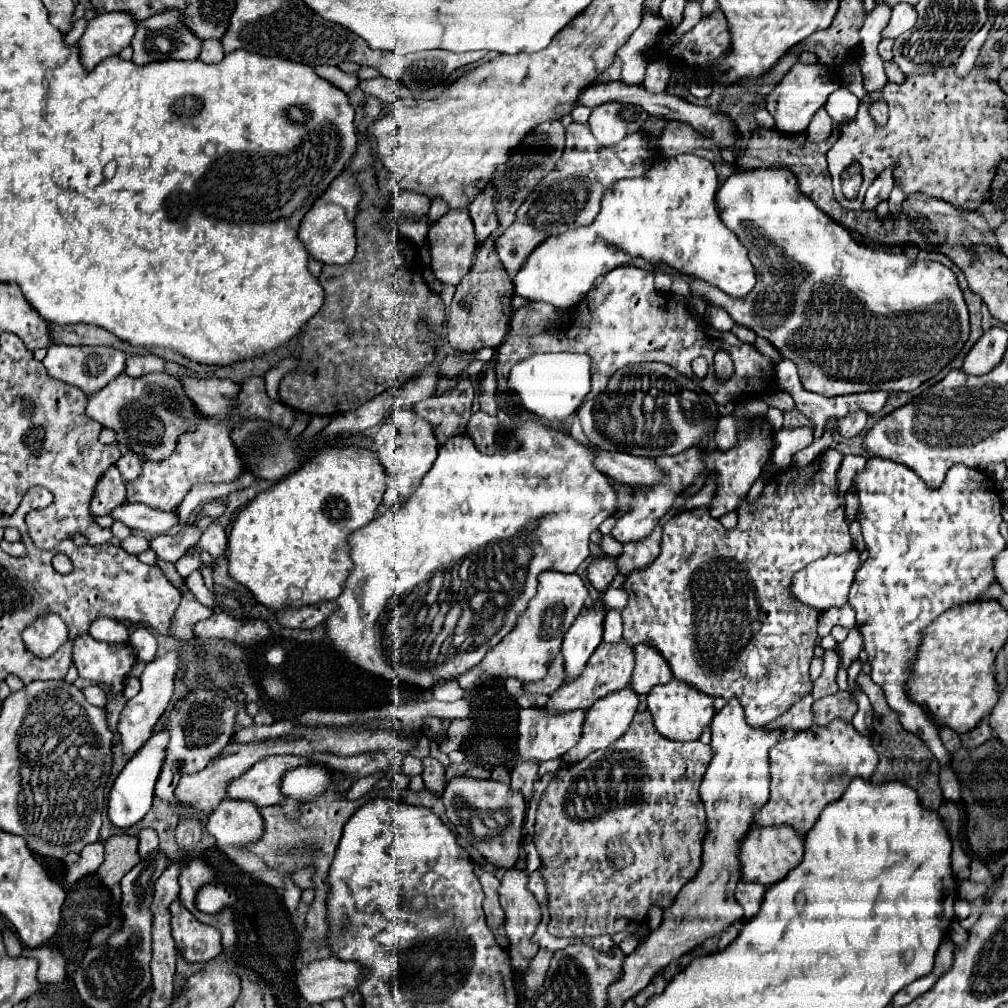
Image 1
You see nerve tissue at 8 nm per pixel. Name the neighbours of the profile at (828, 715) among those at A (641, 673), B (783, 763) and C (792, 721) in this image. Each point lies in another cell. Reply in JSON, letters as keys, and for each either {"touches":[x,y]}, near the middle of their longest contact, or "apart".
{"A":"apart","B":{"touches":[831,722]},"C":{"touches":[812,713]}}

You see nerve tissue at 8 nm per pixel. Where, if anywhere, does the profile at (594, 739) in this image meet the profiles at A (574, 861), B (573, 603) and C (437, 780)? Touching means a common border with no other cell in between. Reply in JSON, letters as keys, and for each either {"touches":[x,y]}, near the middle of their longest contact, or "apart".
{"A":{"touches":[604,747]},"B":"apart","C":"apart"}

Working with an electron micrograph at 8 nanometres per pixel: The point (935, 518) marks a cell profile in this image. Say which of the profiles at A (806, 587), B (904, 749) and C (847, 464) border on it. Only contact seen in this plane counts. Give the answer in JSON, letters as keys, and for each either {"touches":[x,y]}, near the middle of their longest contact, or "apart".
{"A":{"touches":[851,584]},"B":{"touches":[901,722]},"C":{"touches":[858,473]}}

